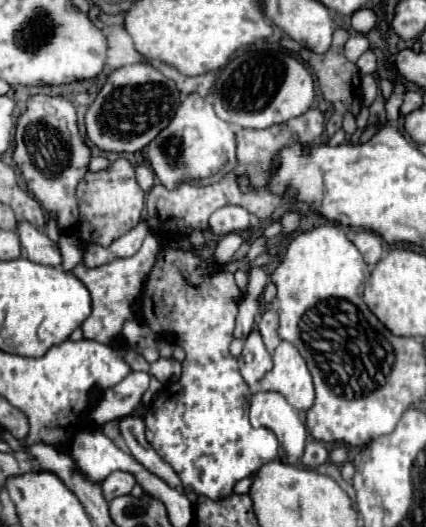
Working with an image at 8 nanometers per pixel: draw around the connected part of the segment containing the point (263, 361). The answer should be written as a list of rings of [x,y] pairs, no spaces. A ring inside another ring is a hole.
[[[253,329],[247,339],[243,353],[239,357],[239,371],[249,387],[257,387],[261,377],[271,371],[271,355],[263,345],[263,339],[259,337],[259,331]]]

